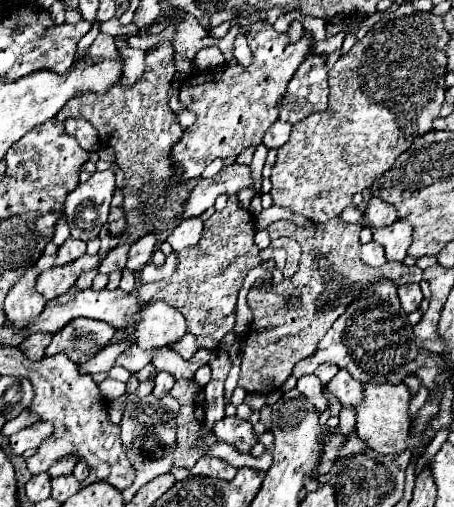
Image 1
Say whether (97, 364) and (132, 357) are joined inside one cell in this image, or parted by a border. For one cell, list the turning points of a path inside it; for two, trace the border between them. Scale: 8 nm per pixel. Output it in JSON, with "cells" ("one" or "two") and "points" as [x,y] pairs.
{"cells":"two","points":[[115,365],[116,359],[125,351],[125,348],[128,348],[132,343]]}

